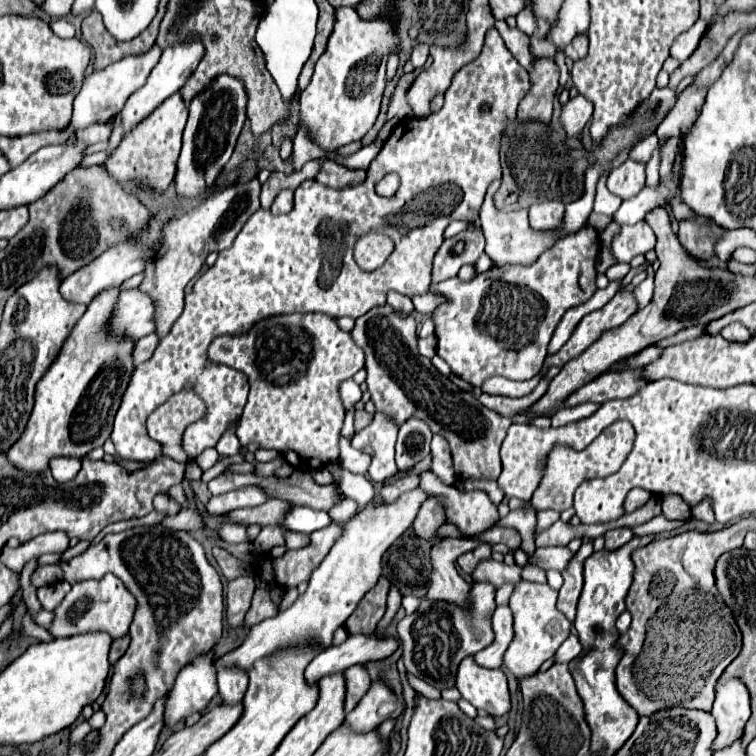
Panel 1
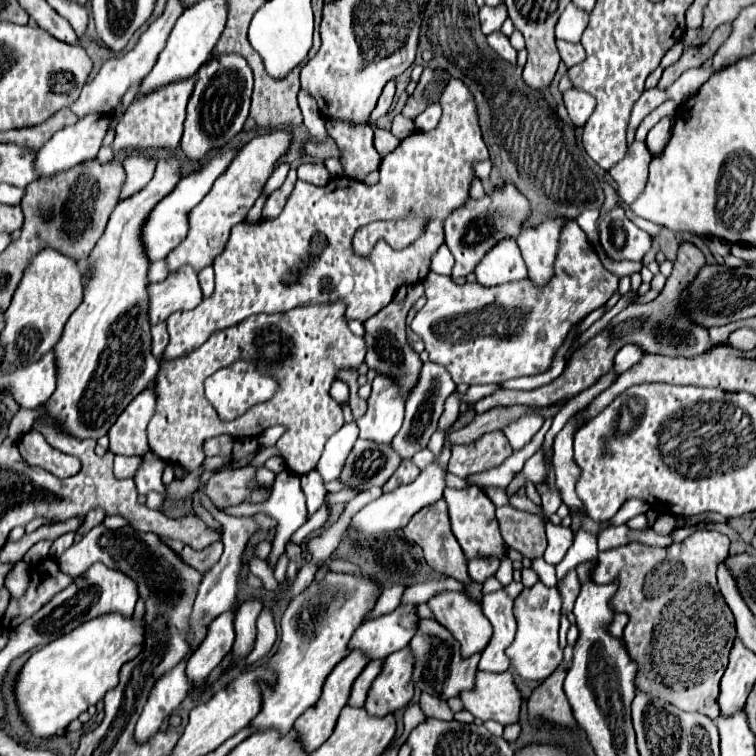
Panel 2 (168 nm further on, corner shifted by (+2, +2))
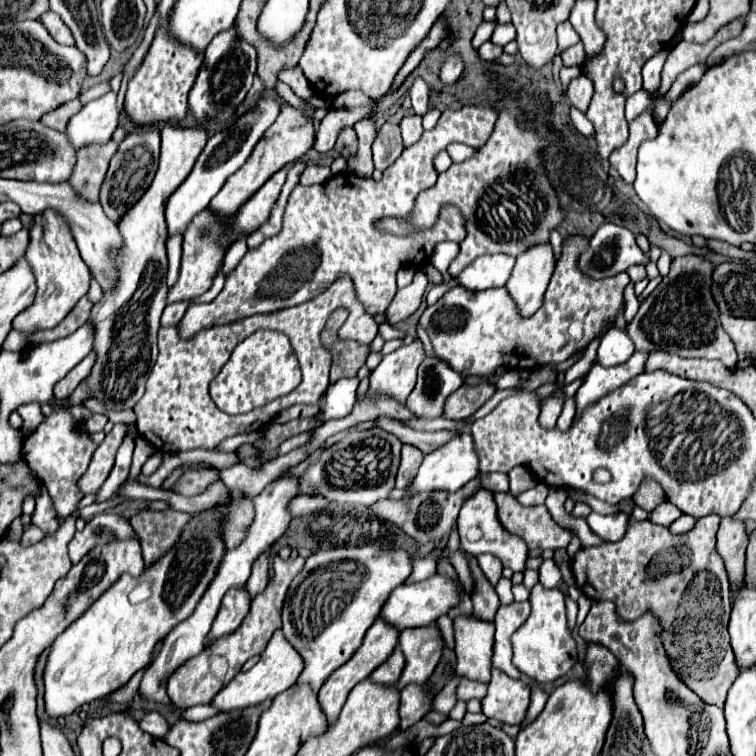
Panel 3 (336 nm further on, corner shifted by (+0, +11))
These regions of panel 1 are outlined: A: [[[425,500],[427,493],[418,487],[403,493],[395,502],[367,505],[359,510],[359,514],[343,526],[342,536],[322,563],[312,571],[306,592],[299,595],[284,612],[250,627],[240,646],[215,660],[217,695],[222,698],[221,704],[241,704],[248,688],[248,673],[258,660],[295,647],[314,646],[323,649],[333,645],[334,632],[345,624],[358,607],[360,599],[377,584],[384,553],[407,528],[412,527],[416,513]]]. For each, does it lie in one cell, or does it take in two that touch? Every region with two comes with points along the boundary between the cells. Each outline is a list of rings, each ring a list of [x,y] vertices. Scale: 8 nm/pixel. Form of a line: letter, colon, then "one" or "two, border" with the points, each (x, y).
A: two, border (217, 671), (220, 668), (235, 667), (247, 673)

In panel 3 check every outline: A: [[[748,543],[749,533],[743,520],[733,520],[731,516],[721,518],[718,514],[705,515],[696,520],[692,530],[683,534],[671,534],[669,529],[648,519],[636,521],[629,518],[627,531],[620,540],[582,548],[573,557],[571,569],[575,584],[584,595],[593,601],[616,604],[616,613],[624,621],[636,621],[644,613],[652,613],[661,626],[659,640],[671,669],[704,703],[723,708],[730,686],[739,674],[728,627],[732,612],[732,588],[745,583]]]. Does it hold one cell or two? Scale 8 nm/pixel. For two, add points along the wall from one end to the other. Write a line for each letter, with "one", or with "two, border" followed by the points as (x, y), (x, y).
A: two, border (721, 518), (716, 532), (714, 547), (722, 560), (728, 577), (728, 584), (732, 587)

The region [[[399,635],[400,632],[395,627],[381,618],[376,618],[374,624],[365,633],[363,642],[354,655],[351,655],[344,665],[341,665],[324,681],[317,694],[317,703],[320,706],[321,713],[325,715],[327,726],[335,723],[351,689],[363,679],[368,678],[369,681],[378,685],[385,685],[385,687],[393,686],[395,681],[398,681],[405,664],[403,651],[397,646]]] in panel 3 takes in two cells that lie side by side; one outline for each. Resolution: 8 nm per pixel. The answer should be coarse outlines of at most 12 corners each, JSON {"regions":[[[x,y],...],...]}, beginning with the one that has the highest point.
{"regions":[[[376,618],[363,642],[317,694],[327,726],[351,689],[397,646],[400,632]],[[396,646],[368,680],[385,687],[398,681],[404,664]]]}

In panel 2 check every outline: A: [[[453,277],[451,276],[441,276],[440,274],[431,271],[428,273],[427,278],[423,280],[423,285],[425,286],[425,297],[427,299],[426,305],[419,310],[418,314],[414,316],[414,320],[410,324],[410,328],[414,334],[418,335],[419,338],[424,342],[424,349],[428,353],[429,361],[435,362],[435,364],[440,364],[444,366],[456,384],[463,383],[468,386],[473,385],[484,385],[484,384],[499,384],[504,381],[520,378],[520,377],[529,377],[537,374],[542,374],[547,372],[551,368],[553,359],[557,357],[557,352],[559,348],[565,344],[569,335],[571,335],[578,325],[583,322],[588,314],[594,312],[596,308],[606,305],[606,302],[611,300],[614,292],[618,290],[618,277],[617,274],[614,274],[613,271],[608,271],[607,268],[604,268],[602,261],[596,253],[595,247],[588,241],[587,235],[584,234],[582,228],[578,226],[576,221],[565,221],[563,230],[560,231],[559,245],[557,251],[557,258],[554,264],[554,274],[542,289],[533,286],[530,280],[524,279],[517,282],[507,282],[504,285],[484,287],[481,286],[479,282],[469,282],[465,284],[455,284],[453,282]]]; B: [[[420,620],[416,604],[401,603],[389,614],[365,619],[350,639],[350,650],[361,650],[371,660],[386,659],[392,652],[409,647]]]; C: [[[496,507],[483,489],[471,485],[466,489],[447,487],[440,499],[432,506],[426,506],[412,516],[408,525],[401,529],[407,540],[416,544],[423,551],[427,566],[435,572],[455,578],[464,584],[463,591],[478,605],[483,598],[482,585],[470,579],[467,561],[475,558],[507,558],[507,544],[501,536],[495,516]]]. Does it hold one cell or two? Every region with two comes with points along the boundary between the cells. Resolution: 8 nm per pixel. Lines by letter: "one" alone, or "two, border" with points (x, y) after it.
A: one
B: one
C: two, border (443, 498), (447, 505), (451, 531), (466, 561)

